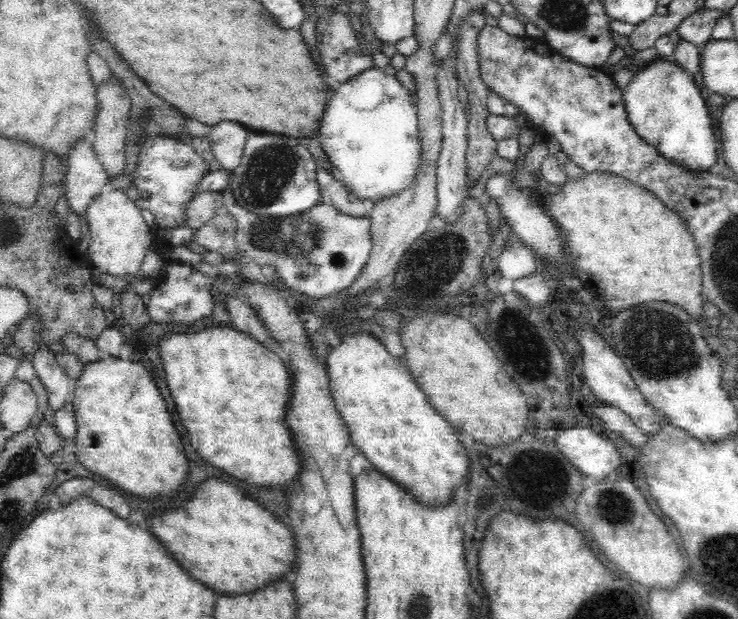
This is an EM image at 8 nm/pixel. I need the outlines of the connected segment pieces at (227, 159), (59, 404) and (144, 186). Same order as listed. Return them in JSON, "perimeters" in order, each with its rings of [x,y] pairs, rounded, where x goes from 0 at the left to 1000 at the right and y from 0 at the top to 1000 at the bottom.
{"perimeters":[[[[293,200],[283,216],[283,231],[301,273],[316,276],[325,268],[335,229],[336,210],[325,200]]],[[[65,561],[51,562],[43,575],[43,586],[49,596],[49,607],[57,616],[65,632],[65,651],[76,669],[89,654],[92,640],[92,606],[77,588],[73,572]]],[[[222,218],[203,221],[190,233],[186,273],[180,281],[180,299],[190,310],[190,321],[183,328],[190,339],[203,339],[207,346],[206,367],[211,380],[218,372],[253,362],[253,333],[271,313],[267,297],[282,276],[276,255],[241,225]]]]}

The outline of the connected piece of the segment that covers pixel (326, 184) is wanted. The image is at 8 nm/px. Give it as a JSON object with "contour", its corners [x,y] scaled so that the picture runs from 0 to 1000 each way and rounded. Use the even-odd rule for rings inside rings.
{"contour":[[[430,267],[430,292],[434,302],[434,326],[450,331],[458,342],[485,352],[499,349],[500,339],[493,333],[491,321],[472,309],[462,292],[454,289],[444,275]]]}

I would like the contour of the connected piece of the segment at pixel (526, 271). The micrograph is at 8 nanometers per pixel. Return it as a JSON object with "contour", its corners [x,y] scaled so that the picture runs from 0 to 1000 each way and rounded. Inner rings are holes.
{"contour":[[[691,397],[678,410],[675,426],[678,426],[676,436],[680,447],[702,452],[725,439],[726,415],[715,399],[699,401],[699,397]]]}

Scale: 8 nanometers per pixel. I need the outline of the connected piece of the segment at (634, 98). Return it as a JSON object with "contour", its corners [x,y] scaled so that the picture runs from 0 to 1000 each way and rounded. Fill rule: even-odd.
{"contour":[[[883,90],[856,124],[856,129],[844,142],[844,160],[850,178],[850,189],[862,216],[878,233],[889,237],[889,242],[907,257],[934,276],[959,276],[970,262],[970,223],[965,210],[965,194],[957,174],[957,165],[949,153],[940,121],[932,120],[921,110],[911,95]]]}

